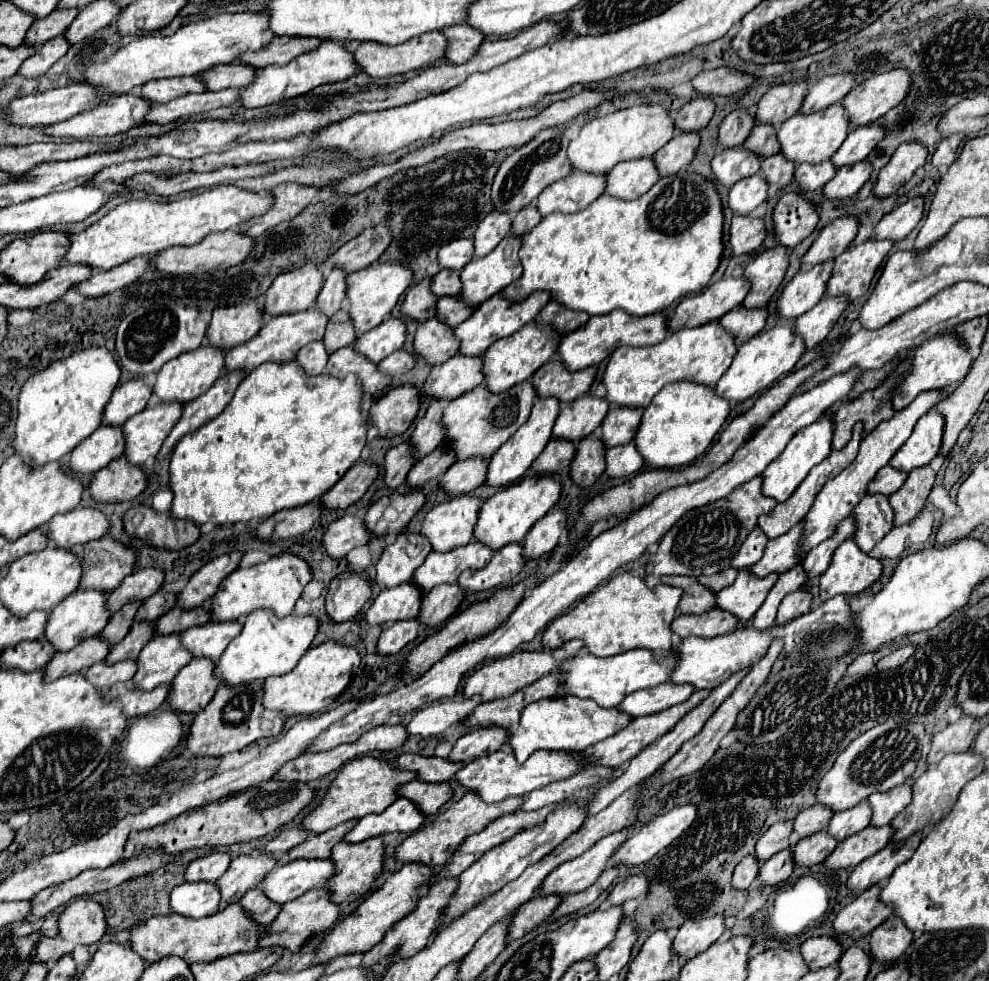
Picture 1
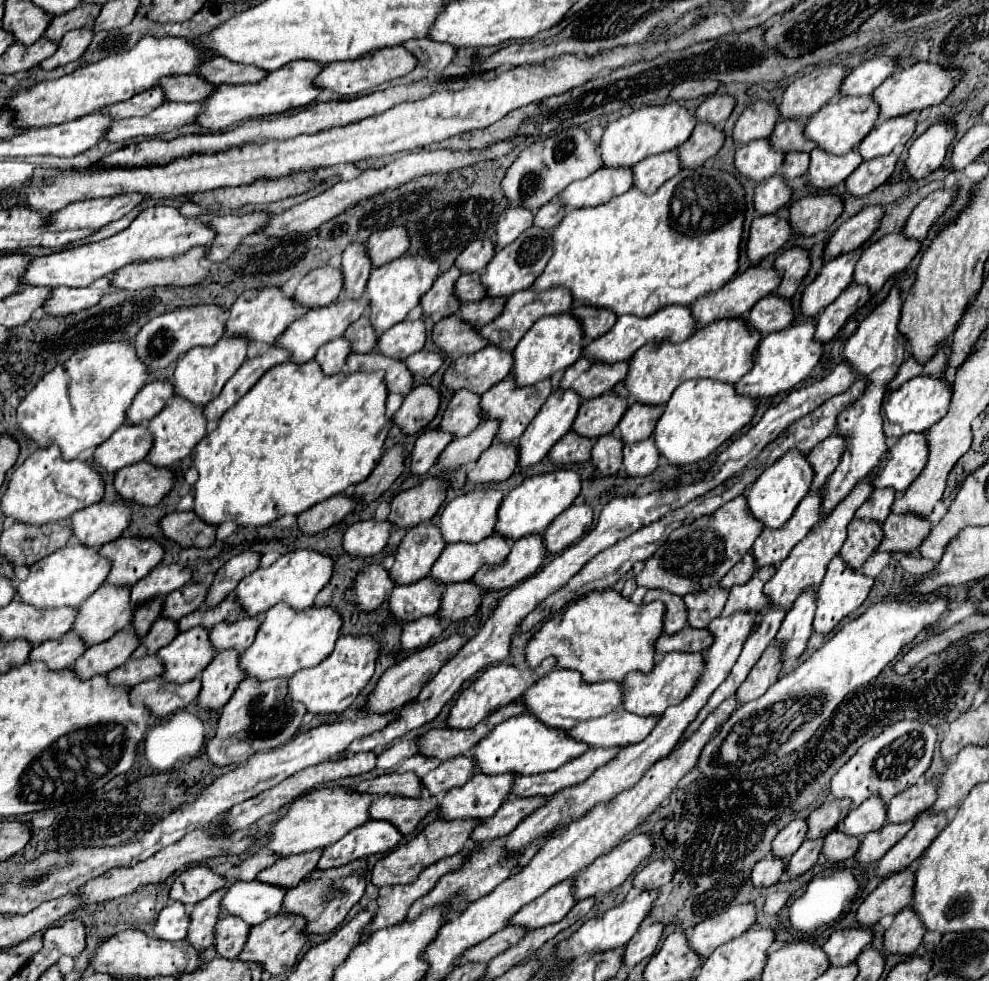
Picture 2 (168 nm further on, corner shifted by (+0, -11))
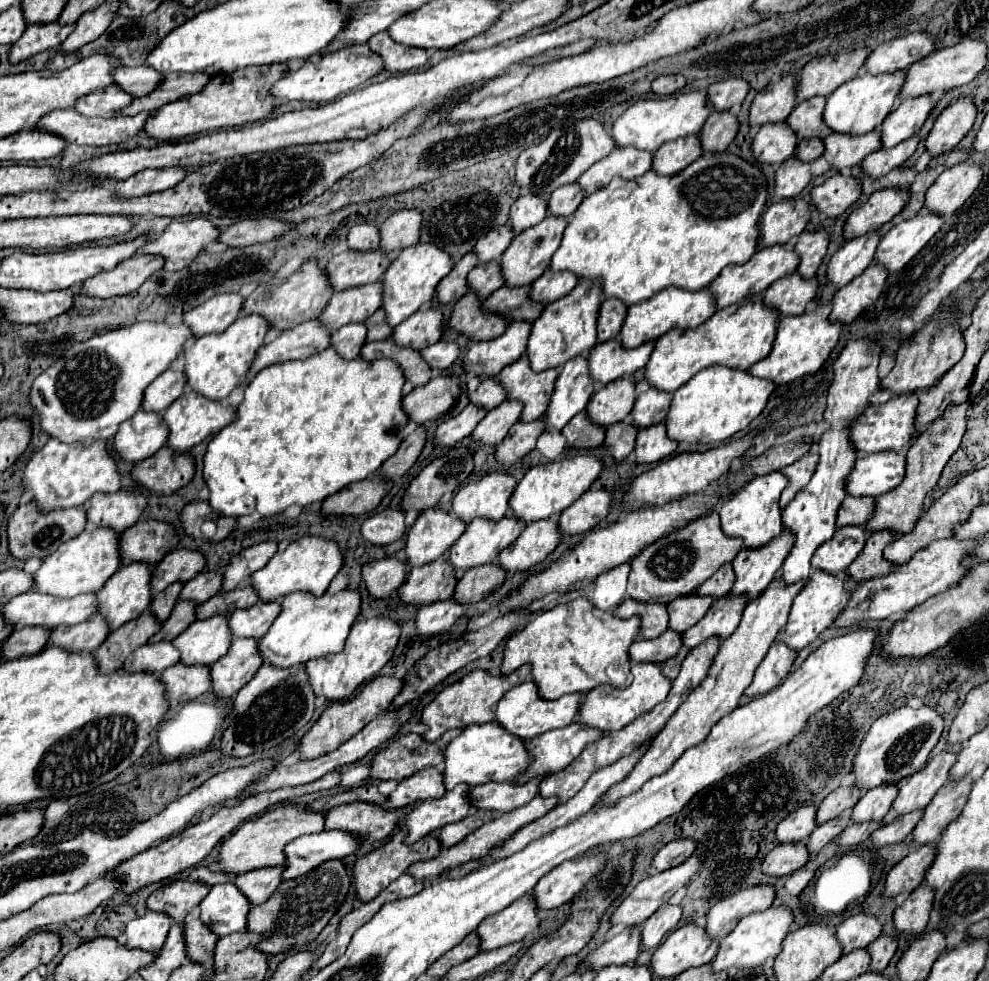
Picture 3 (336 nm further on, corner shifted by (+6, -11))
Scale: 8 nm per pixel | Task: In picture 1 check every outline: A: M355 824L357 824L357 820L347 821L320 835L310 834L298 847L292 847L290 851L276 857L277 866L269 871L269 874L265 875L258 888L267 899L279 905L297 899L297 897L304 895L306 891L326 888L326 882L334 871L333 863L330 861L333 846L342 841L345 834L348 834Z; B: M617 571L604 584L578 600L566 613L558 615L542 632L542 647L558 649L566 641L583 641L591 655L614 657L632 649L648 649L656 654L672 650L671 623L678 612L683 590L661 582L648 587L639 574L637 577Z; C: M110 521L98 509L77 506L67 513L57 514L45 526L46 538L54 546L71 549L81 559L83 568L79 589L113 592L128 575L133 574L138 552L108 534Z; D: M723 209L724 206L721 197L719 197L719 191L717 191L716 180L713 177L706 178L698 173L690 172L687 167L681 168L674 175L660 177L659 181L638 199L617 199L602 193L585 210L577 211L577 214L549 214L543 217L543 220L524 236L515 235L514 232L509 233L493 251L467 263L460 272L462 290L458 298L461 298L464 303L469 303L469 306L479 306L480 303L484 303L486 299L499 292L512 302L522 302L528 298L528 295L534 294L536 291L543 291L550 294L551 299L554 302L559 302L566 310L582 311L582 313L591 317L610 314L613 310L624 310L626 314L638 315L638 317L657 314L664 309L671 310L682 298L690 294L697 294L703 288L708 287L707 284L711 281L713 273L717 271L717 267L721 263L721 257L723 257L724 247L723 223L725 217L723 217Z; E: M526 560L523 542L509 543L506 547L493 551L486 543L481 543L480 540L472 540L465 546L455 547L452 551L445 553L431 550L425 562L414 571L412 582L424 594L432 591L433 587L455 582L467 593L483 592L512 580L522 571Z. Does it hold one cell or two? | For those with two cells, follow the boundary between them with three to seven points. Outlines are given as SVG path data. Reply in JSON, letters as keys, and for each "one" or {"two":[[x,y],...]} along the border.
{"A":{"two":[[329,859],[296,858],[277,866]]},"B":"one","C":{"two":[[107,534],[105,533],[99,538],[76,544],[70,548]]},"D":{"two":[[523,236],[518,254],[521,263],[521,274],[499,291]]},"E":{"two":[[494,551],[488,563],[479,569],[466,569],[456,581]]}}

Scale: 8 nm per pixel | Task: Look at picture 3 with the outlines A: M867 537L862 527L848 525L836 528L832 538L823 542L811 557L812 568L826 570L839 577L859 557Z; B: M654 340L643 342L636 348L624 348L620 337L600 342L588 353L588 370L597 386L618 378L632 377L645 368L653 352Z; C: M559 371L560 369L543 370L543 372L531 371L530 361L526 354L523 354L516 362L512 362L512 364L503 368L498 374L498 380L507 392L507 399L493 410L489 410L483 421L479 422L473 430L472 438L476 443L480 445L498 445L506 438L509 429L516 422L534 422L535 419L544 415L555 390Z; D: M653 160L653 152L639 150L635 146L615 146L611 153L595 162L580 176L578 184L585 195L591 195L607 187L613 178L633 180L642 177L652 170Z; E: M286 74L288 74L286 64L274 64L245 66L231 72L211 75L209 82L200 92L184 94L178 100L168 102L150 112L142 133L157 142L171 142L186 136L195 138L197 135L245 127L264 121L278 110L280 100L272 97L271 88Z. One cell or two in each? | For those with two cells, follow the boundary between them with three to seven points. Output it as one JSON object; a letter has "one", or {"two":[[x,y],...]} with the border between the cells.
{"A":"one","B":"one","C":{"two":[[507,399],[518,399],[523,404],[520,420]]},"D":"one","E":"one"}

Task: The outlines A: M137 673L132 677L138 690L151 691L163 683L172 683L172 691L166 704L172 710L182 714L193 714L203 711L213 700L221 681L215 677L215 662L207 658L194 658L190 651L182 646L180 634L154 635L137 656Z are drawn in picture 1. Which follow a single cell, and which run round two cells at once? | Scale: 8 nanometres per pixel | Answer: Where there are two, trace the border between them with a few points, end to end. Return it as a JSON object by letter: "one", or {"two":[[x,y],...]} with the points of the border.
{"A":{"two":[[193,657],[177,673],[172,682]]}}

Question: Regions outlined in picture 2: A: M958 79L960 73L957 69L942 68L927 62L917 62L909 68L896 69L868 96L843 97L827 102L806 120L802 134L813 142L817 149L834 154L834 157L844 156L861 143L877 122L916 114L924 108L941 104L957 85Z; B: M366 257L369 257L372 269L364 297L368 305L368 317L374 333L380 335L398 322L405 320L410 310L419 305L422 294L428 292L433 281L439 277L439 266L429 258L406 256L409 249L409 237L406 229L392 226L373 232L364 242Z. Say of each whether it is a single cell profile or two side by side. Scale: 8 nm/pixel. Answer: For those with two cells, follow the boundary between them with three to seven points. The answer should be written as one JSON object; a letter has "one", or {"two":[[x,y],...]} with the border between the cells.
{"A":{"two":[[871,95],[872,100],[877,106],[877,118],[879,120]]},"B":{"two":[[405,255],[403,254],[382,265],[372,267]]}}

